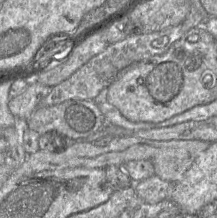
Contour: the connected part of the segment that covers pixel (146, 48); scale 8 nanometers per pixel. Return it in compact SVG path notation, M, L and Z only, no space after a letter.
M180 24L157 32L135 33L124 40L109 44L103 52L91 58L68 79L51 87L48 95L40 102L40 106L53 106L71 99L94 100L102 89L109 87L123 69L133 63L164 54L185 32L183 25Z

